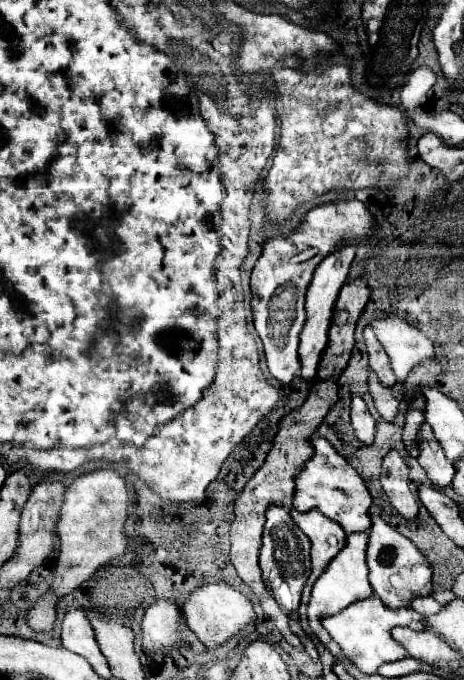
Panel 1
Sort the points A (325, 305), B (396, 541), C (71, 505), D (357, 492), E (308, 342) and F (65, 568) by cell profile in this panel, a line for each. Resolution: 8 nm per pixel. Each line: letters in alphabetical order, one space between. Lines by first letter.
A E
B
C F
D

